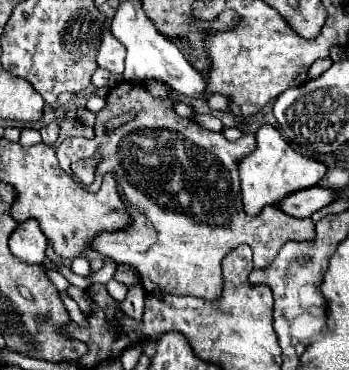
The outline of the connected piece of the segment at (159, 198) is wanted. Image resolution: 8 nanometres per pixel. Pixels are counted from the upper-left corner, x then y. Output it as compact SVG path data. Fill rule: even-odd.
M116 85L112 89L112 103L108 107L104 107L98 115L96 115L96 127L94 127L94 139L86 141L84 143L84 149L80 147L80 151L86 151L86 155L92 155L96 149L100 149L102 153L102 165L100 169L108 171L114 175L118 187L120 187L120 193L122 197L126 199L126 203L132 207L132 209L142 209L142 211L130 211L132 213L132 227L126 229L124 233L102 233L100 237L96 237L96 241L92 243L94 251L98 251L100 255L104 257L110 257L114 259L116 263L124 263L124 265L130 265L138 271L140 275L140 283L142 287L146 289L146 293L160 293L160 295L190 295L190 297L200 297L200 299L206 299L206 301L218 301L222 297L222 259L232 251L236 249L240 243L246 243L252 247L254 251L254 269L264 269L266 265L270 265L276 257L276 253L280 251L280 247L290 241L290 239L296 239L296 241L314 241L316 239L316 231L314 231L314 221L312 219L296 219L296 217L290 217L279 209L277 205L268 205L262 209L262 212L256 217L248 217L242 209L242 197L238 193L240 189L240 175L238 175L238 163L250 155L254 149L256 149L256 137L254 135L242 135L238 141L228 141L222 133L214 133L214 131L206 131L202 129L200 125L196 125L194 121L186 119L186 117L178 117L178 113L174 111L174 105L168 101L168 99L156 99L152 97L142 85L132 85L132 89L128 93L124 93L124 87L126 85ZM126 109L134 109L136 111L136 121L132 123L126 123L122 127L116 129L116 133L112 133L112 137L108 139L100 139L100 125L104 125L104 121L108 121L108 117L114 117Z

